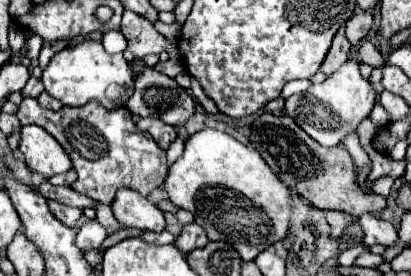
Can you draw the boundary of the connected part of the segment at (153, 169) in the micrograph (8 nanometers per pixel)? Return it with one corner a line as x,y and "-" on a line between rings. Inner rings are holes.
23,98
17,118
21,124
37,124
45,128
63,146
79,176
73,190
101,204
111,204
119,188
131,188
147,196
151,190
159,188
167,176
165,150
135,126
127,108
109,112
101,108
101,104
89,102
79,108
63,106
59,112
53,112
41,108
33,98

